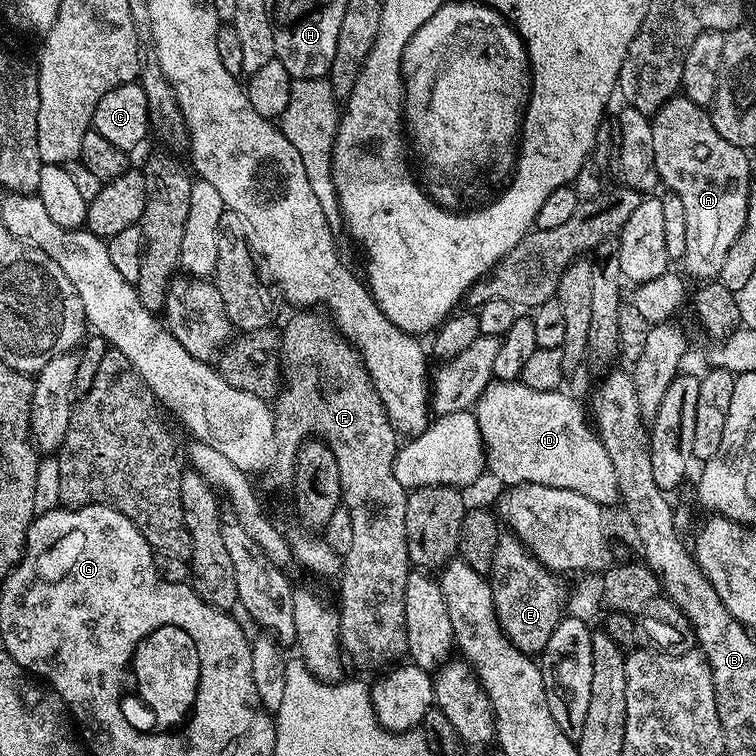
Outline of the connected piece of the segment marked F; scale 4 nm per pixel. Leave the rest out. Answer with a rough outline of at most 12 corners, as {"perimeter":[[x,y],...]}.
{"perimeter":[[316,310],[280,337],[278,456],[338,458],[354,525],[342,648],[408,651],[408,492],[364,358]]}

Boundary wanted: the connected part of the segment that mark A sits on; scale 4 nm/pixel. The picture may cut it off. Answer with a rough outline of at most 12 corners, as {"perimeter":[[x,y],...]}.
{"perimeter":[[677,94],[651,117],[686,214],[683,275],[712,282],[742,234],[749,153]]}

